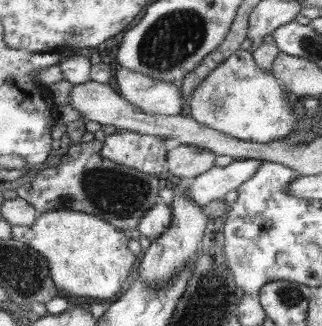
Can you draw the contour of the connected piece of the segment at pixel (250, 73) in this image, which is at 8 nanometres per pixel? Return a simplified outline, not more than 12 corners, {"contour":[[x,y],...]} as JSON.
{"contour":[[235,51],[198,83],[195,121],[241,141],[289,136],[295,106]]}

